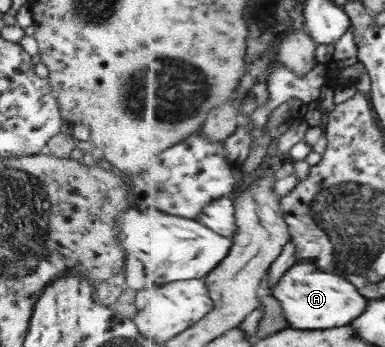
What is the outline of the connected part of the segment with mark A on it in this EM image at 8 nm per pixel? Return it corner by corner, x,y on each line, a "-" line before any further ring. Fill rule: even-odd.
315,259
298,261
275,286
272,295
284,306
284,314
294,328
300,330
324,330
336,326
348,326
366,312
368,300
358,288
342,276
322,274

